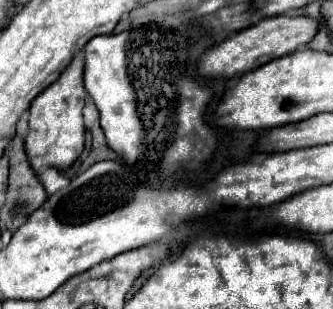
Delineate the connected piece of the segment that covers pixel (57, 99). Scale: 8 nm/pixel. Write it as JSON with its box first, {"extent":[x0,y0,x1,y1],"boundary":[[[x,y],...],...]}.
{"extent":[26,51,86,175],"boundary":[[[84,51],[76,53],[70,65],[62,71],[58,81],[46,87],[30,107],[30,133],[26,137],[26,153],[36,175],[48,167],[66,169],[70,167],[84,149],[84,121],[82,109],[86,99],[86,89],[82,83],[84,75]]]}

